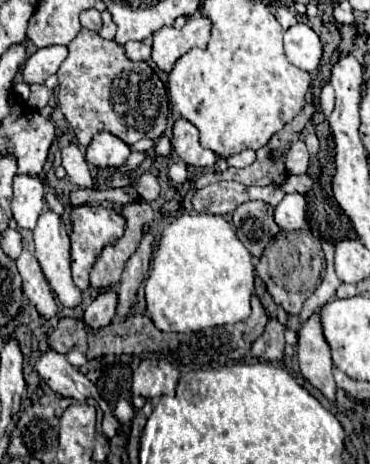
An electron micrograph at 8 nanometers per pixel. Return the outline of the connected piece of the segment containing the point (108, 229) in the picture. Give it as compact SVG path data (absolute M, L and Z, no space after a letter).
M84 204L84 206L76 206L70 212L70 220L72 220L72 232L70 232L71 274L74 284L84 292L90 286L88 276L92 270L92 262L96 262L96 258L100 256L100 250L104 246L116 242L116 238L120 238L120 234L124 234L124 216L112 208Z

